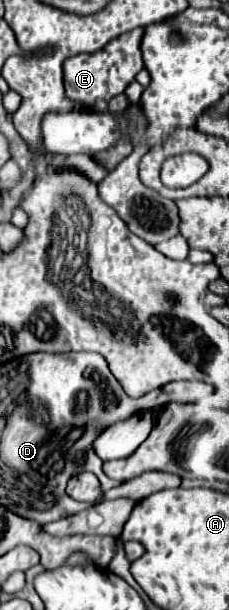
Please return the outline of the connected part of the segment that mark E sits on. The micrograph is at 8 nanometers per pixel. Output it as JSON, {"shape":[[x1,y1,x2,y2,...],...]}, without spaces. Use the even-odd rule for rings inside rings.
{"shape":[[134,28,114,40,110,40,100,52,94,54,78,54,64,62,64,92,68,100,76,100,78,110,86,112,106,112,110,98,118,96,126,90,126,86,134,80,134,76,144,68,142,52,140,52,142,28]]}

